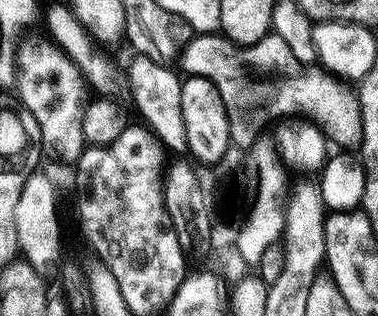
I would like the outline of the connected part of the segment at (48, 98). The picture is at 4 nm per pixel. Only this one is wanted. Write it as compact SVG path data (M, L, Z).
M23 37L16 46L16 89L22 101L20 106L39 125L41 149L62 162L74 164L88 145L82 127L88 87L78 65L53 40L41 37Z

